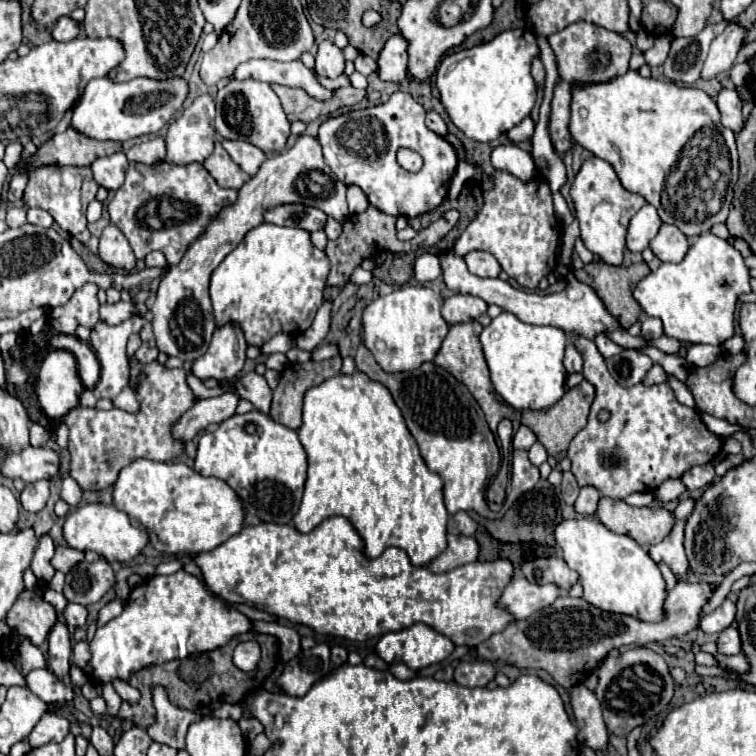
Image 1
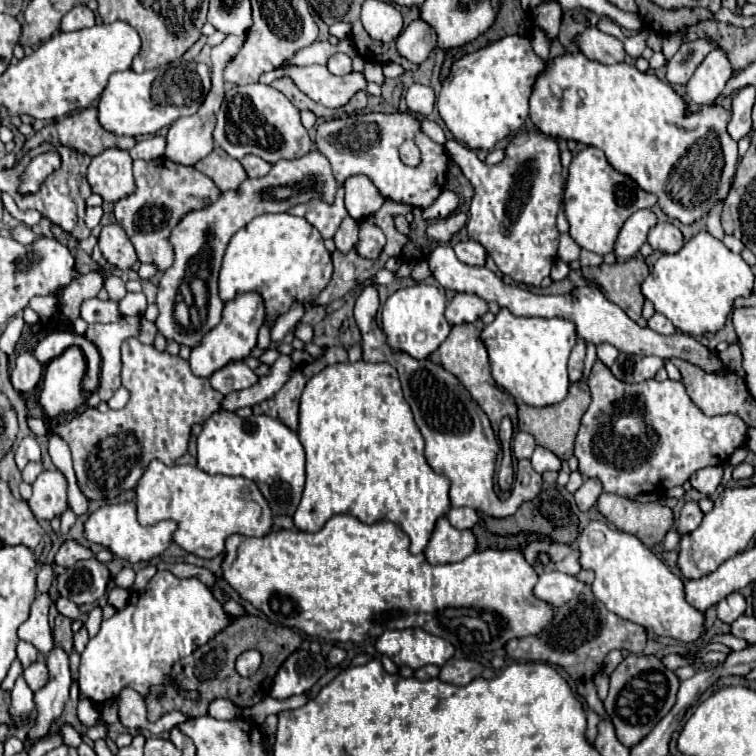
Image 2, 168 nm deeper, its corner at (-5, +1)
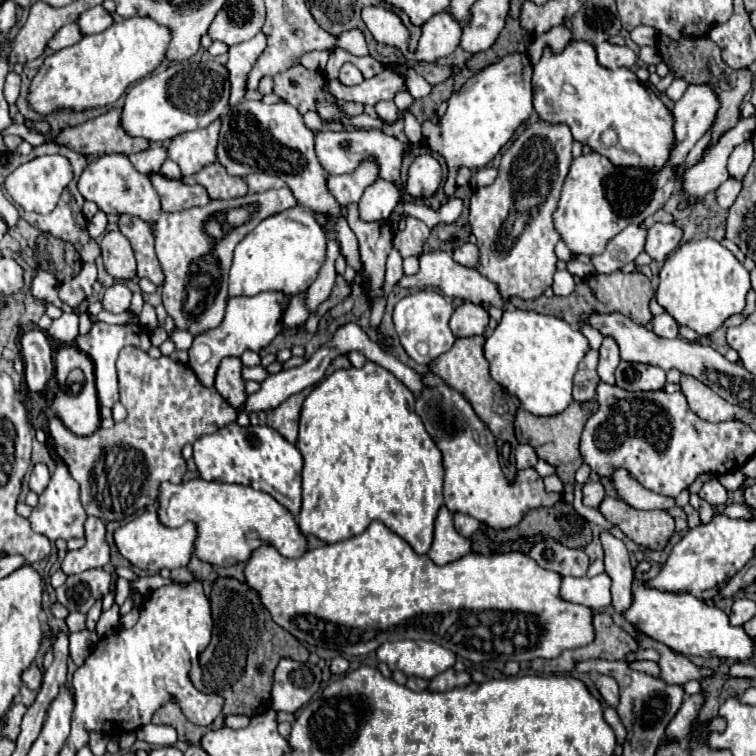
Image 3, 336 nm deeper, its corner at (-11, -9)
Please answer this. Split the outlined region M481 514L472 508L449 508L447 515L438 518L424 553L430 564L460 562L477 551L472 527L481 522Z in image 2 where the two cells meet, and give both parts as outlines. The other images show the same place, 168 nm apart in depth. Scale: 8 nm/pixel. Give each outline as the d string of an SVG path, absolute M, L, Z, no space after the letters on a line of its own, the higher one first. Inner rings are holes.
M450 507L447 512L447 517L451 526L454 526L454 528L458 530L472 529L476 523L481 522L480 516L481 514L468 507Z
M447 515L438 518L424 553L430 564L460 562L477 551L477 542L471 529L458 530L451 526Z

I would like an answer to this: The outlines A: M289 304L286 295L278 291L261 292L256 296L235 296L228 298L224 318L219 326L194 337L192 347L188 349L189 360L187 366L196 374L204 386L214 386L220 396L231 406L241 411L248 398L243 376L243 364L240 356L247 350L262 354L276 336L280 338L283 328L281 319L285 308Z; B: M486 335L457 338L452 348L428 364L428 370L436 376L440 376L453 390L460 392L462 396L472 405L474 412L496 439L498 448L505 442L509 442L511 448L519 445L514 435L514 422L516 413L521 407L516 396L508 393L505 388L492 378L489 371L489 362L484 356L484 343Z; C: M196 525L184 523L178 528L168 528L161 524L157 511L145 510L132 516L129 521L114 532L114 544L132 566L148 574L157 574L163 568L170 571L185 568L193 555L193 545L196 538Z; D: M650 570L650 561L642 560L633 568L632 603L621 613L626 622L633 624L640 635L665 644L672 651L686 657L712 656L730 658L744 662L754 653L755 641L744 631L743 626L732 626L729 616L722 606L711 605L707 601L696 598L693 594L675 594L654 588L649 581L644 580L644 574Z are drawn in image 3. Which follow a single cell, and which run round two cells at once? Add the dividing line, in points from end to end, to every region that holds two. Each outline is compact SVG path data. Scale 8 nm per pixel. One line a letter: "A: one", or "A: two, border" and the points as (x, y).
A: two, border (239, 358), (234, 356), (226, 357), (219, 364), (213, 385)
B: one
C: one
D: one

